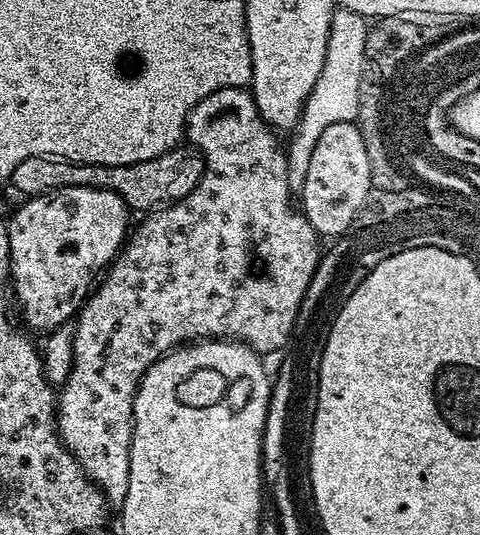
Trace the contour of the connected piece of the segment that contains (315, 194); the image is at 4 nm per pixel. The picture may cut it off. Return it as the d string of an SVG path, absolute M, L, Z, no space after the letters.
M357 122L341 123L324 129L320 142L312 153L308 177L300 196L300 210L320 237L345 236L359 211L370 198L368 152Z

